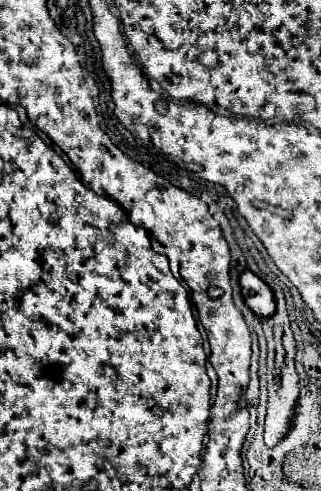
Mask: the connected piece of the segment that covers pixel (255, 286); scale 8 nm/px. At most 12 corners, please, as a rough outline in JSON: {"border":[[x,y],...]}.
{"border":[[250,269],[240,275],[242,297],[258,317],[274,315],[272,289]]}

